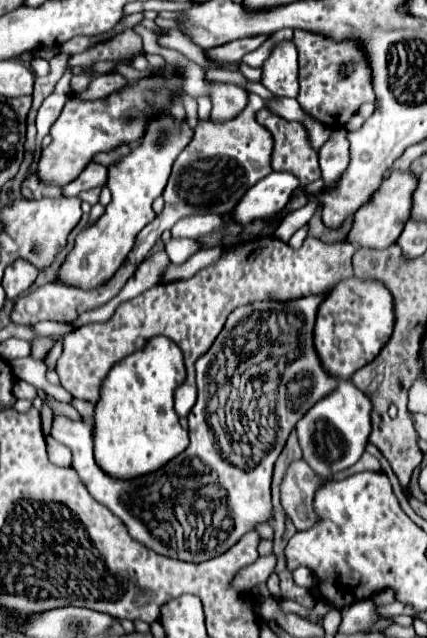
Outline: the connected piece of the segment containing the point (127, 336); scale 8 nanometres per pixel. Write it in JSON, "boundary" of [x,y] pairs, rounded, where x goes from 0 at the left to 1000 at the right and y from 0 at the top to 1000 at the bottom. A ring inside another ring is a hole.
{"boundary":[[[607,371],[527,393],[532,397],[522,397],[504,415],[471,422],[447,437],[372,444],[316,469],[283,475],[255,503],[194,509],[152,525],[148,556],[129,578],[143,603],[171,622],[227,632],[232,603],[265,569],[330,547],[358,525],[391,525],[433,556],[438,594],[410,613],[410,644],[424,666],[438,669],[438,650],[461,629],[457,566],[489,550],[504,528],[518,522],[532,494],[550,481],[597,472],[681,472],[719,462],[761,462],[794,440],[827,434],[822,403],[831,384],[813,378],[761,384],[747,375],[719,371],[705,390],[681,390],[644,371]]]}

